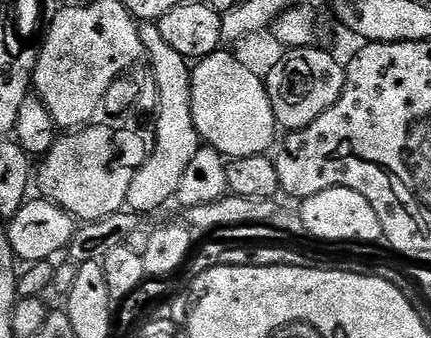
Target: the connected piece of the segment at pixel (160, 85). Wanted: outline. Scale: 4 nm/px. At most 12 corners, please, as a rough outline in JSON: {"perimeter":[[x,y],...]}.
{"perimeter":[[138,21],[153,69],[157,131],[125,204],[153,214],[176,199],[203,143],[191,116],[193,72]]}

